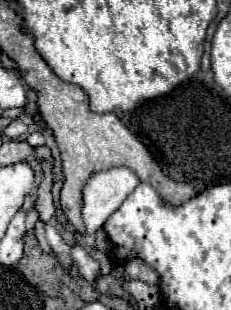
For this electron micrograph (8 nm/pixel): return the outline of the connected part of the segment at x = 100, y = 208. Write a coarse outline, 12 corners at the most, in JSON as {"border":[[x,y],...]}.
{"border":[[127,167],[91,175],[83,187],[87,235],[93,251],[95,231],[137,185]]}

